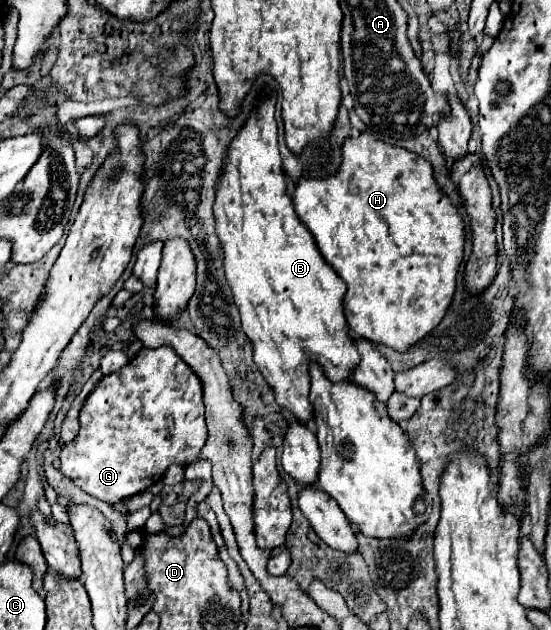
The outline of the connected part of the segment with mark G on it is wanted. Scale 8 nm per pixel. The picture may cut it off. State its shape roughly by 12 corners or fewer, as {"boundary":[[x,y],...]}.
{"boundary":[[172,347],[98,381],[60,471],[114,505],[198,461],[196,375]]}

